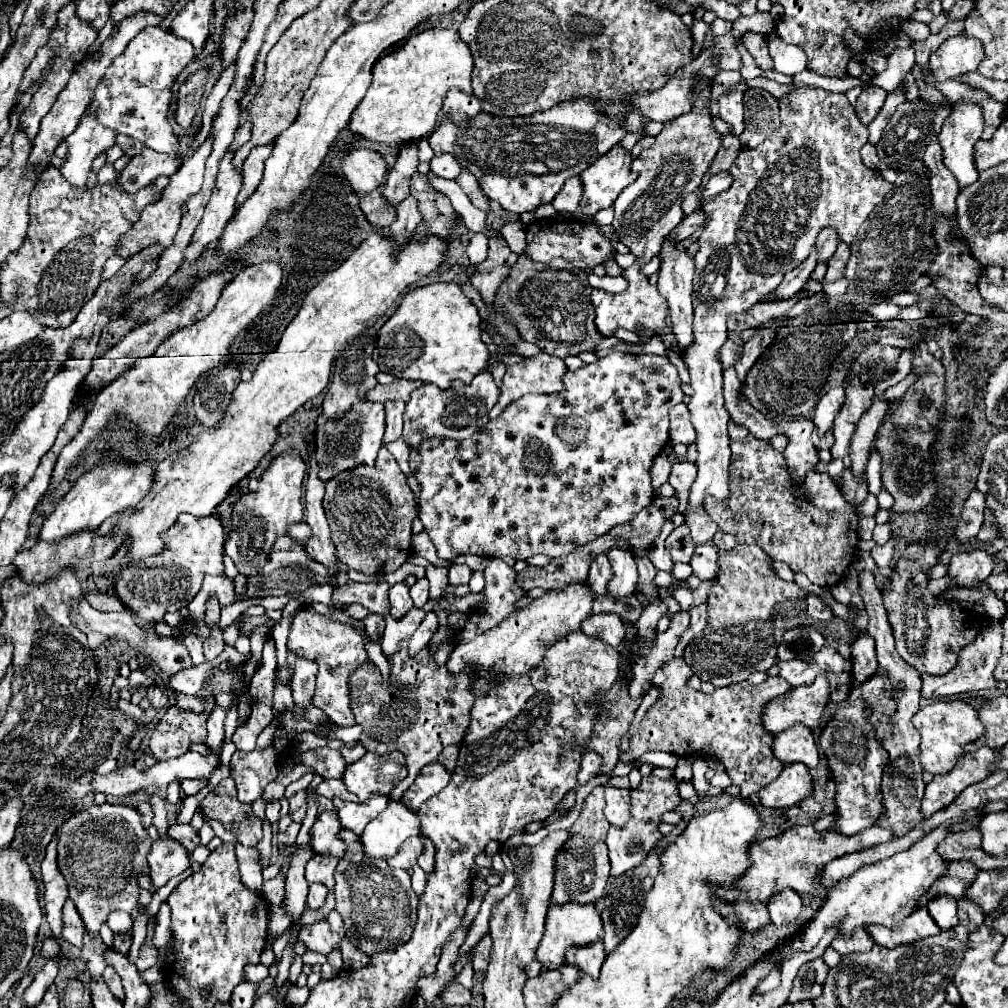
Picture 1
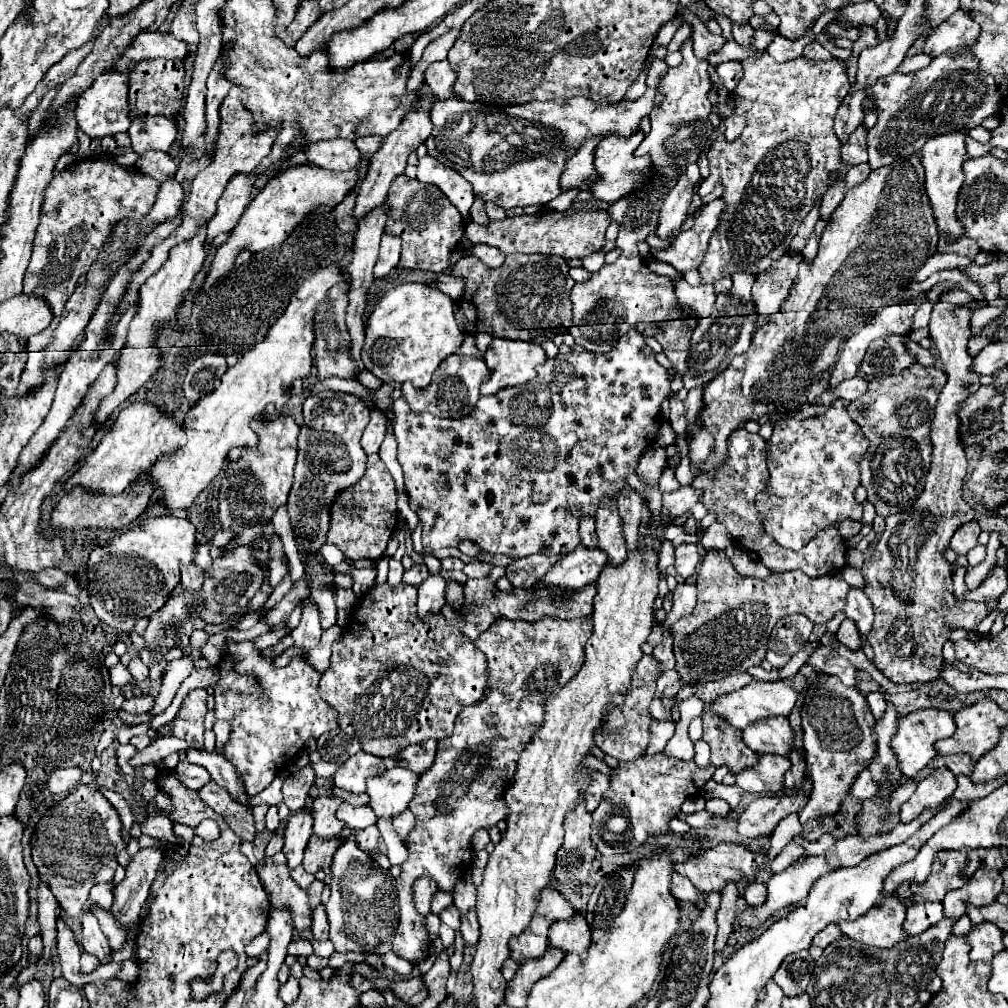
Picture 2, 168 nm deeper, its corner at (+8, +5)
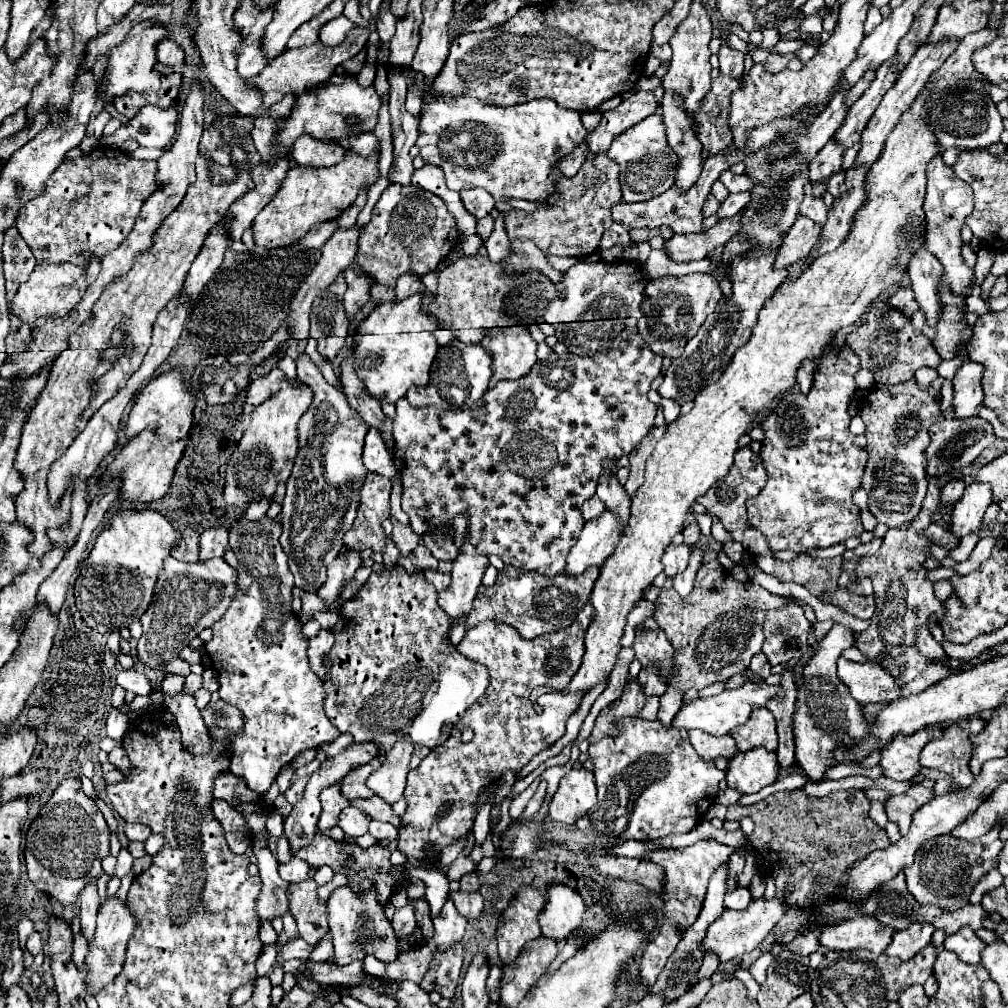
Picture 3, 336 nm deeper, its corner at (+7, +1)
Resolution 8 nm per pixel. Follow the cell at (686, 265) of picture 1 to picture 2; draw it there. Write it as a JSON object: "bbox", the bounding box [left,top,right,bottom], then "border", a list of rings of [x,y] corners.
{"bbox":[657,163,699,245],"border":[[[697,163],[687,165],[685,173],[679,177],[677,185],[671,189],[669,197],[665,199],[665,203],[661,207],[657,235],[663,241],[667,241],[669,245],[681,233],[681,225],[683,225],[685,217],[687,217],[687,211],[689,211],[689,205],[691,205],[691,197],[693,197],[693,189],[695,189],[697,181],[699,181]]]}

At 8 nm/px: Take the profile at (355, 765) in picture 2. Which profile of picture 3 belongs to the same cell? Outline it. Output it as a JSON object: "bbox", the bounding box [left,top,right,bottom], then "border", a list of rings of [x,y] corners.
{"bbox":[342,759,380,799],"border":[[[374,759],[370,761],[368,765],[362,765],[360,769],[354,769],[350,771],[342,781],[342,793],[348,797],[348,799],[370,799],[374,797],[374,793],[366,787],[366,779],[380,767],[380,761]]]}

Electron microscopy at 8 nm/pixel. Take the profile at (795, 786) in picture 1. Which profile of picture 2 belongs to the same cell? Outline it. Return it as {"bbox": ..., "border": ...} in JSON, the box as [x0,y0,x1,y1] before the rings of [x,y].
{"bbox":[735,755,791,795],"border":[[[763,755],[757,765],[743,769],[739,775],[735,775],[735,781],[745,793],[775,795],[783,791],[783,777],[789,769],[791,769],[789,757]]]}

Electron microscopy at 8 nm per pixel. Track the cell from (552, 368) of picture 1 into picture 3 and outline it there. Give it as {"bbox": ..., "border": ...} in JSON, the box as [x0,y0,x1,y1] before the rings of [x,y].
{"bbox":[482,325,536,387],"border":[[[512,325],[502,329],[486,329],[482,345],[492,355],[492,379],[494,387],[502,379],[524,377],[536,359],[536,341],[524,325]]]}

